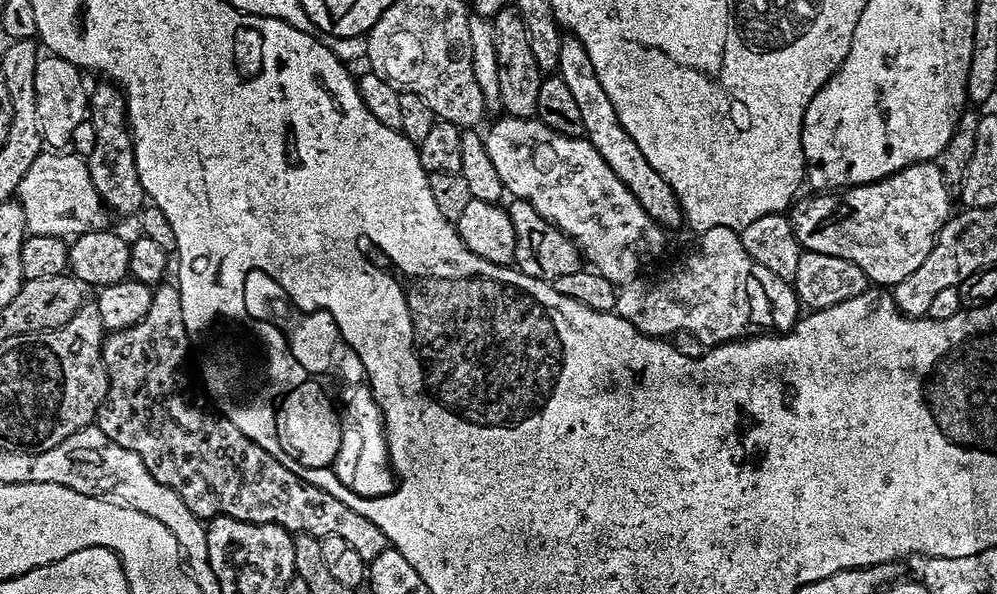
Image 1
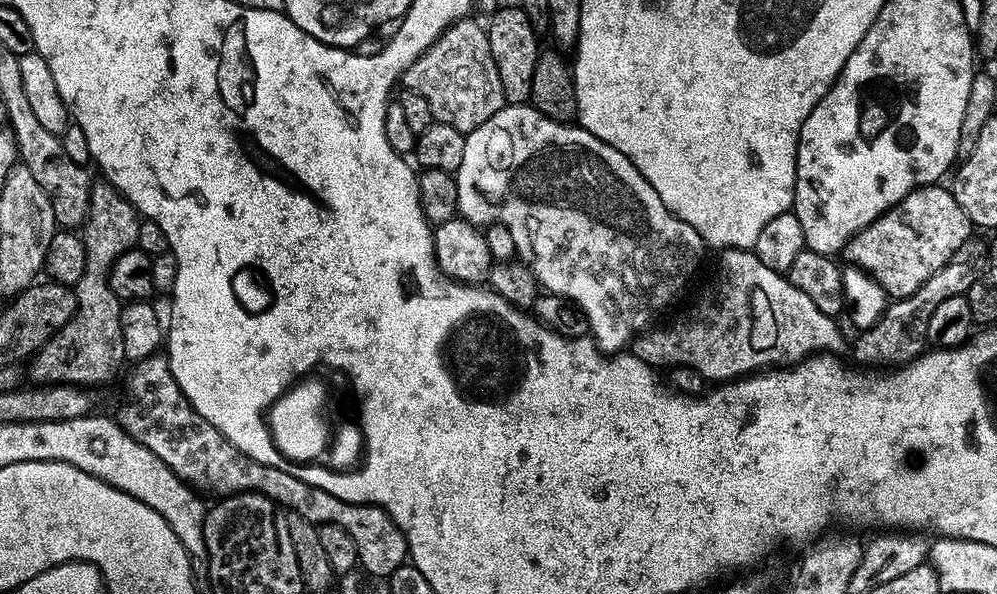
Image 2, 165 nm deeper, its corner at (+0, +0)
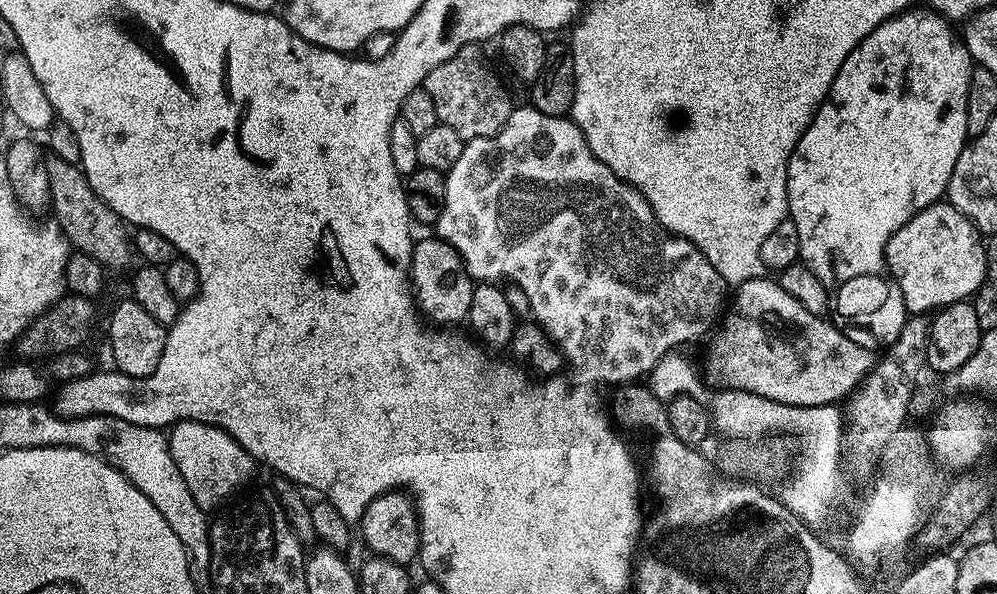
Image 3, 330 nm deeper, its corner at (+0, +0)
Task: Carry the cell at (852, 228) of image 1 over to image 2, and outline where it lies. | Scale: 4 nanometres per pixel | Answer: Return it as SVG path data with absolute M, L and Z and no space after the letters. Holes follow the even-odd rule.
M944 186L919 188L906 194L906 198L902 198L902 202L898 202L890 211L883 212L877 220L870 222L870 226L863 228L847 246L846 256L852 259L849 261L855 267L861 268L868 275L874 277L889 297L901 300L914 294L914 290L918 290L918 286L922 286L928 278L938 274L938 270L942 270L942 266L946 266L951 260L956 259L958 253L963 249L960 247L967 242L968 235L974 232L974 225L966 218L962 206L958 206L958 202L954 202L951 191L947 187L940 187Z

